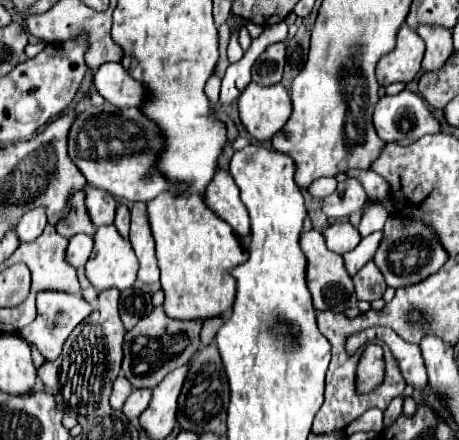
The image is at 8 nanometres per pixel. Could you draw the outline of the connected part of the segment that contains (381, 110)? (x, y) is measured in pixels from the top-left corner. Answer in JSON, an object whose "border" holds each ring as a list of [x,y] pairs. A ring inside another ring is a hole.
{"border":[[[402,90],[396,96],[382,96],[374,110],[374,128],[384,142],[412,144],[424,134],[442,132],[440,122],[428,110],[426,102],[410,92]]]}

